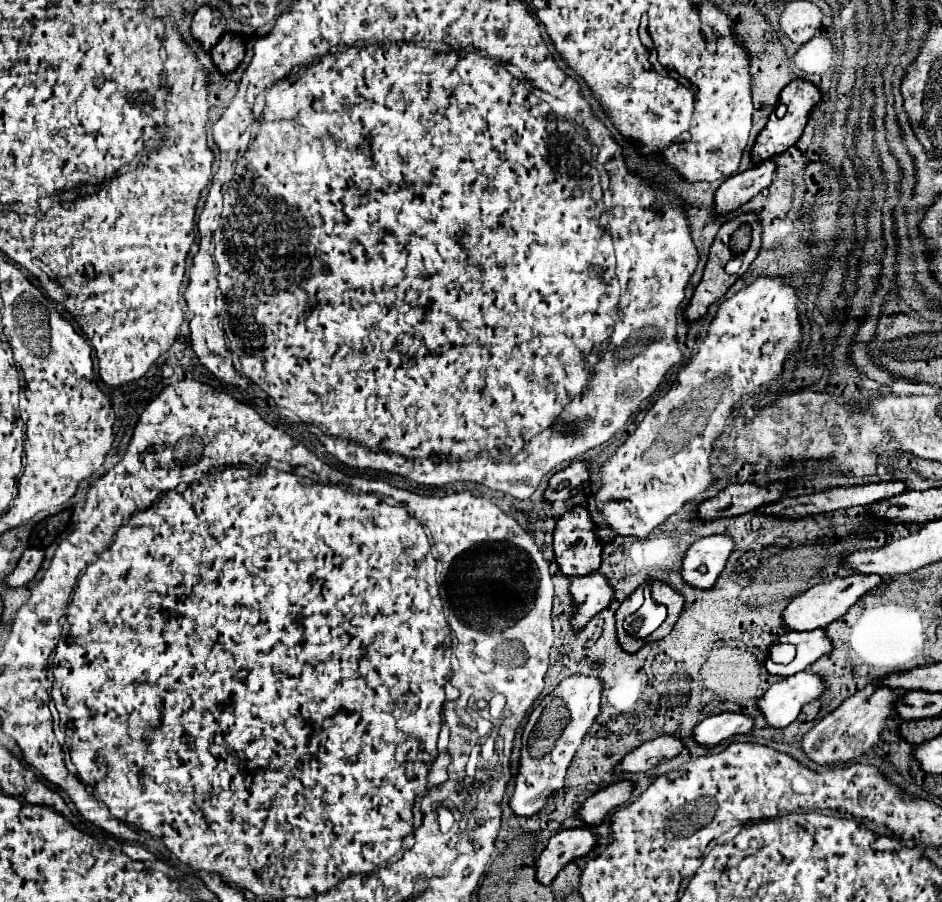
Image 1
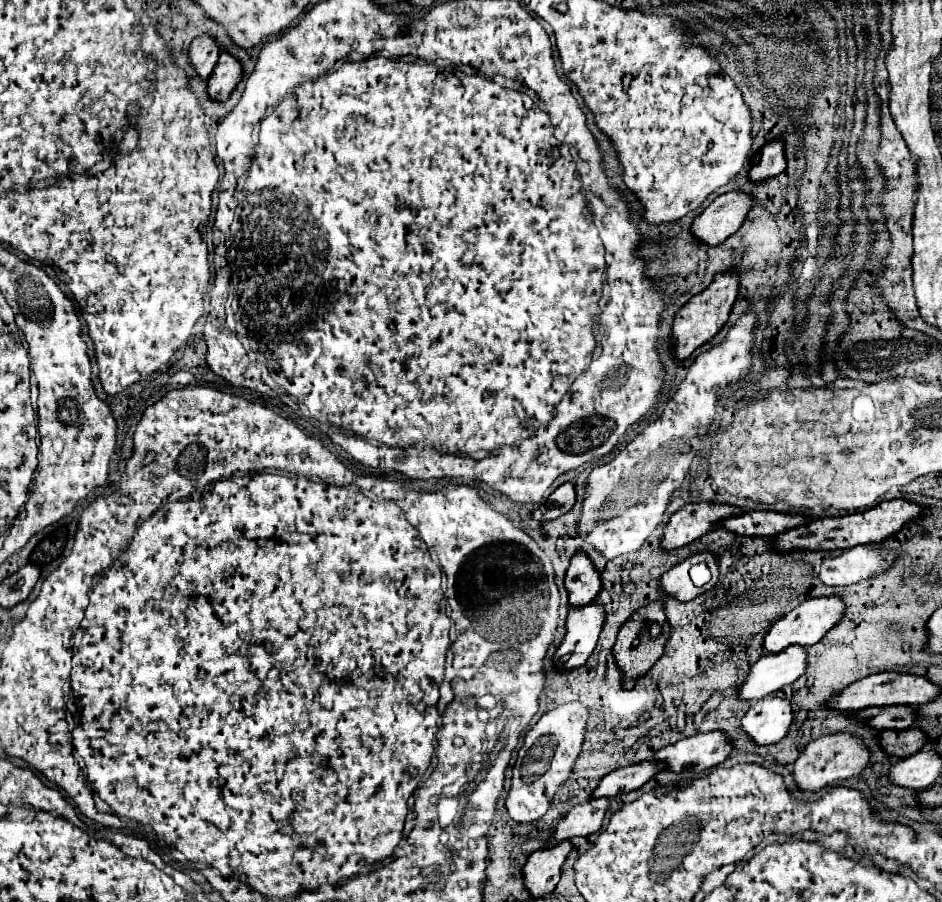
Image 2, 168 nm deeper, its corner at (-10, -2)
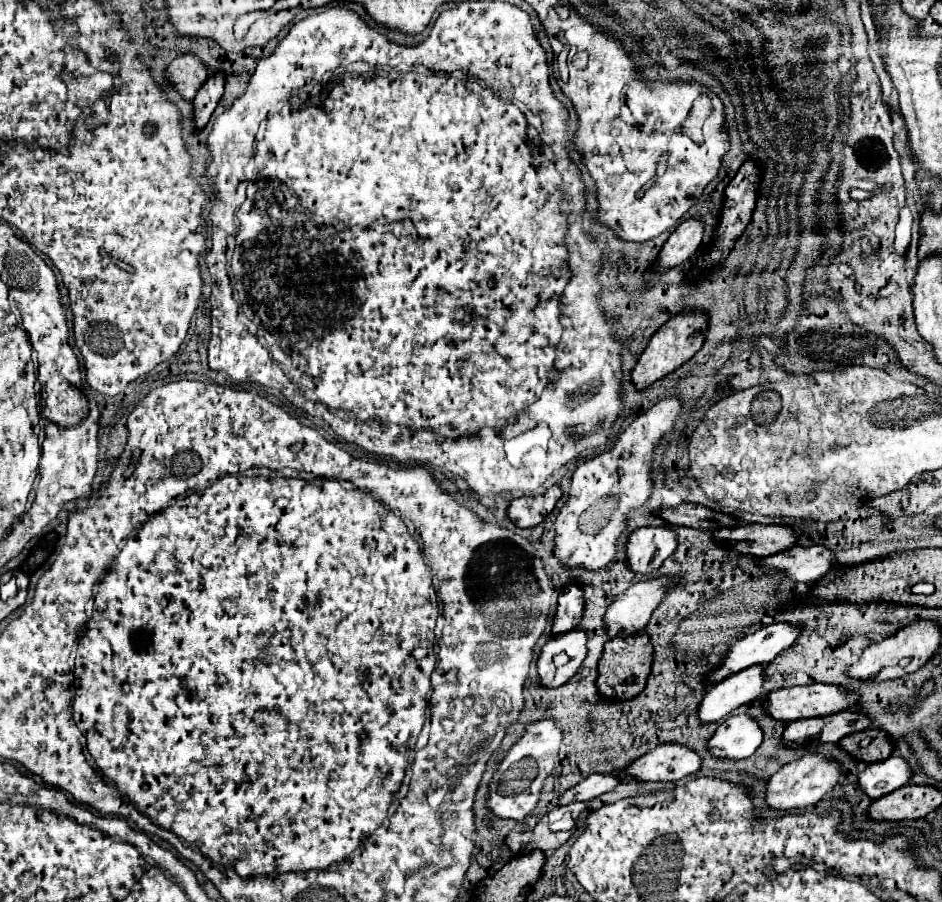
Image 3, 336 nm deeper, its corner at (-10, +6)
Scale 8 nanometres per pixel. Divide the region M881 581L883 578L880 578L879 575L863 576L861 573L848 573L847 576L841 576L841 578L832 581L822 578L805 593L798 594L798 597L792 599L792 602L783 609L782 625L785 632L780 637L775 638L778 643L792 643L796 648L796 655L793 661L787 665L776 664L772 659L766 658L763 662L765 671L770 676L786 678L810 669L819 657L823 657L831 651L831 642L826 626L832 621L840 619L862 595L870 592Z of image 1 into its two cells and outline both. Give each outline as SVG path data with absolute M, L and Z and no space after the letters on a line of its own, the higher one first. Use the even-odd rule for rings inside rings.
M848 573L847 576L832 581L822 578L805 593L798 594L798 597L792 599L792 602L783 609L783 629L785 632L812 632L816 629L826 629L829 623L840 619L862 595L870 592L881 581L883 578L879 575L863 576L861 573Z
M816 629L812 632L783 632L775 638L778 643L792 643L796 655L787 665L776 664L766 658L763 668L770 676L791 677L795 673L810 669L819 657L831 651L831 642L826 629Z

